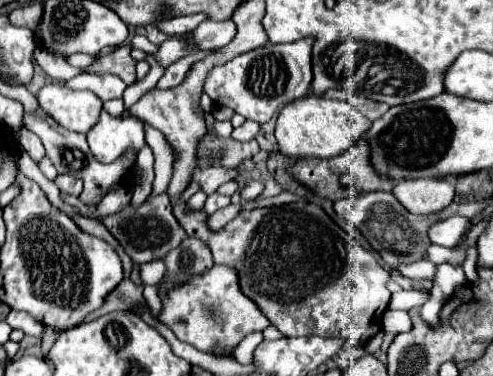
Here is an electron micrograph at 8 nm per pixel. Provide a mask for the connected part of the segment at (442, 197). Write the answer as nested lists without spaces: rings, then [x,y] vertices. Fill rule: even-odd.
[[[403,180],[393,186],[393,196],[413,214],[435,214],[453,202],[453,180]]]

